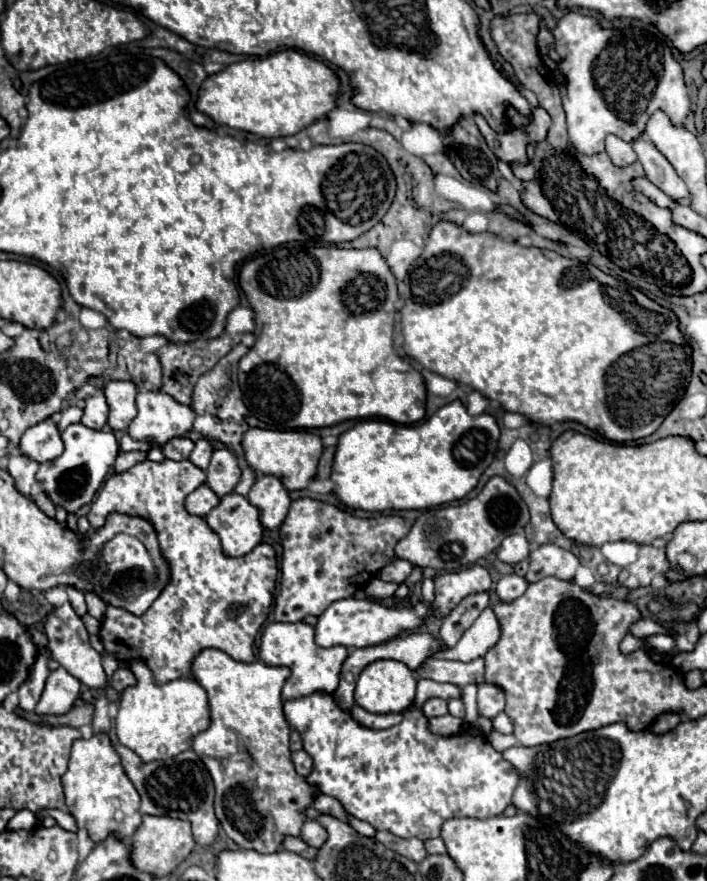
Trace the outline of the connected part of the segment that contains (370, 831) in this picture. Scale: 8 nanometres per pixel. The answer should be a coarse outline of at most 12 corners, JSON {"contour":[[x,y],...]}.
{"contour":[[357,818],[349,822],[359,834],[375,838],[377,830]]}

